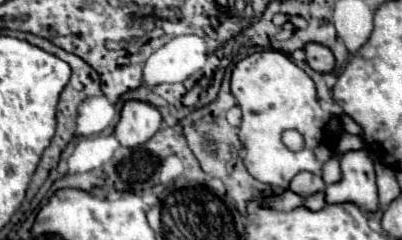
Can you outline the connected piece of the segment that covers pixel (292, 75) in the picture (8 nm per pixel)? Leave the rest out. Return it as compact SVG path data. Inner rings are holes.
M257 51L257 53L247 55L245 59L241 59L235 65L235 69L231 73L231 93L237 99L237 105L241 107L241 113L243 113L241 125L239 125L239 139L245 147L245 153L247 153L243 159L243 165L257 181L267 183L273 189L285 191L297 173L301 173L301 171L309 171L309 173L317 173L317 175L321 173L323 163L331 157L331 153L337 147L343 127L341 127L339 117L321 109L319 99L317 99L317 91L315 91L315 83L311 81L311 77L303 69L299 69L281 51ZM285 129L297 129L305 137L303 151L293 153L281 143L281 133Z

